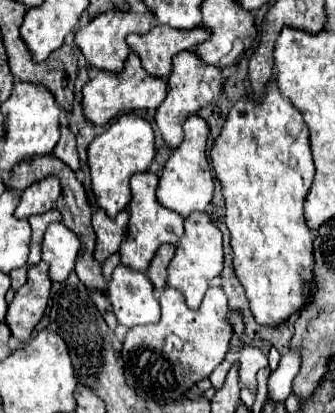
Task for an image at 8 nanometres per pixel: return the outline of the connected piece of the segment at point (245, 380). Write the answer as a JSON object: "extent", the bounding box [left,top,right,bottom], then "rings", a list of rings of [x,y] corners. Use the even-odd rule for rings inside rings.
{"extent":[239,341,267,387],"rings":[[[245,341],[239,349],[239,379],[241,379],[241,385],[257,387],[255,373],[263,367],[267,367],[267,353],[263,353],[259,347],[253,347],[249,341]]]}

